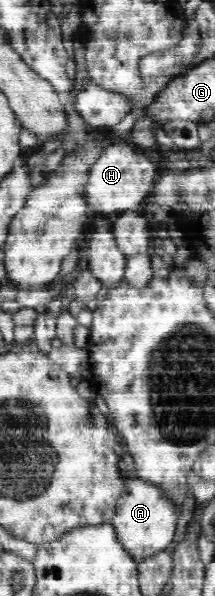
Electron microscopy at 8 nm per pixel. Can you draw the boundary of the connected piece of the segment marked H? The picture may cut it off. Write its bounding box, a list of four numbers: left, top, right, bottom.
[84,141,161,218]

